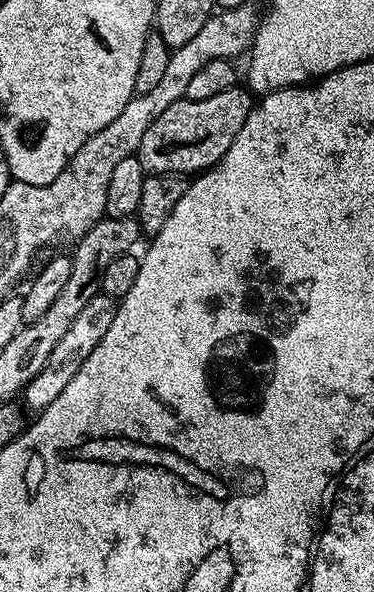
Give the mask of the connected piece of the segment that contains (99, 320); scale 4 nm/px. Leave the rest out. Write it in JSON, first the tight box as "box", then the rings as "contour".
{"box":[22,293,117,412],"contour":[[[99,293],[94,296],[94,300],[90,300],[90,304],[86,304],[86,308],[82,308],[82,313],[74,319],[74,324],[70,324],[66,336],[62,336],[62,340],[58,340],[57,346],[54,347],[54,352],[50,352],[46,368],[42,368],[42,372],[38,372],[38,376],[34,376],[34,380],[30,380],[30,384],[24,389],[22,402],[25,407],[28,405],[32,412],[39,412],[54,404],[54,400],[58,400],[62,388],[66,388],[66,384],[74,380],[74,372],[82,368],[86,356],[90,356],[90,352],[98,348],[102,336],[106,336],[106,331],[116,315],[117,305],[117,299]]]}

